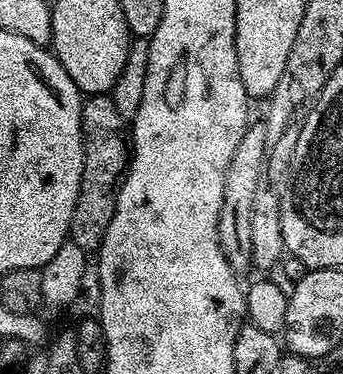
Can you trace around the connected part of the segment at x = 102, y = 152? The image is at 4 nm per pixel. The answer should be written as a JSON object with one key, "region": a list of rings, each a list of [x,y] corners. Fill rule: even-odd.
{"region":[[[104,93],[87,96],[82,103],[84,171],[76,199],[76,211],[72,211],[69,235],[69,240],[84,250],[96,251],[102,245],[104,235],[108,231],[108,223],[112,223],[112,215],[116,211],[118,186],[126,176],[131,152],[128,121],[120,115],[120,111],[116,111],[113,96]]]}

